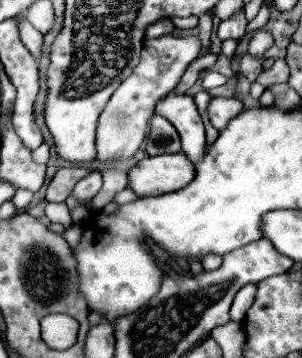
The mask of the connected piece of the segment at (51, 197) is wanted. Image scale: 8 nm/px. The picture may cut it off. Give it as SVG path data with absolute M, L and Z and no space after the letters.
M61 168L49 182L45 200L47 202L65 202L65 198L71 194L73 186L87 174L89 174L89 170L85 170L85 168Z

